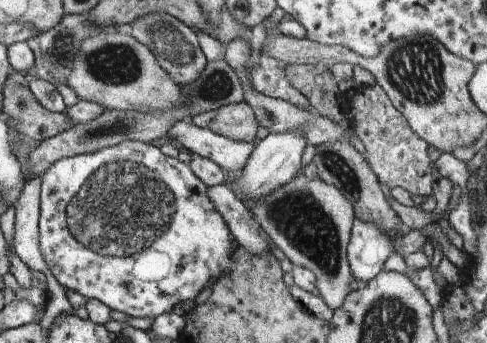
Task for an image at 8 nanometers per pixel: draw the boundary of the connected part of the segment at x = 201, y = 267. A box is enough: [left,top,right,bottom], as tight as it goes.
[39,141,234,318]

